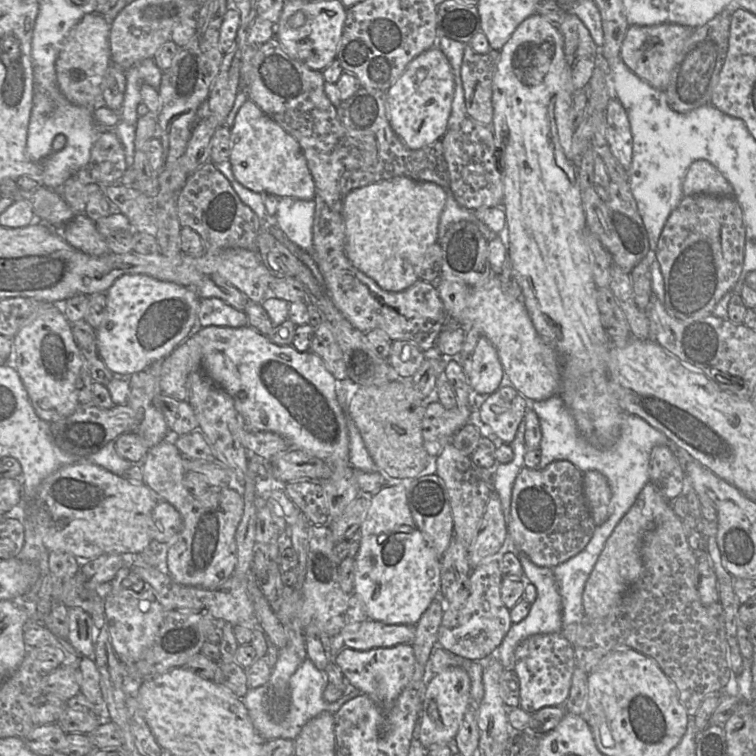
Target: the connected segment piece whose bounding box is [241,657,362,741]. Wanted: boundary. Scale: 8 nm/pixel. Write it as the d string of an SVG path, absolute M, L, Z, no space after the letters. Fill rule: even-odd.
M307 657L290 678L290 709L286 717L281 722L274 722L266 713L266 684L258 688L249 689L246 695L241 698L241 700L248 711L249 717L256 732L263 740L268 741L278 738L294 740L299 735L302 727L309 720L321 714L322 712L329 712L334 715L344 703L362 694L354 687L352 687L349 691L347 685L347 690L340 699L335 702L327 702L323 698L323 691L327 684L328 681L326 679L325 673L317 669L312 661Z

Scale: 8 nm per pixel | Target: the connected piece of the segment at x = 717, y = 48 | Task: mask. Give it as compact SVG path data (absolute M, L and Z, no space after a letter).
M726 9L700 27L693 28L686 40L671 73L665 90L671 109L687 113L706 104L711 104L712 92L719 80L729 45L731 9Z

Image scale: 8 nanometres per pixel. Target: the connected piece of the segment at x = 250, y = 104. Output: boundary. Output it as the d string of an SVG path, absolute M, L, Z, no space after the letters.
M247 100L239 109L233 127L230 129L231 153L229 161L232 172L244 187L262 195L294 197L313 200L316 187L307 166L307 161L298 141L287 133L277 122L268 117L253 101Z

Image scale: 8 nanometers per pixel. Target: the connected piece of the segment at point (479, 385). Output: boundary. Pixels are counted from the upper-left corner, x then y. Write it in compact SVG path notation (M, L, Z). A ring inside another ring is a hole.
M484 336L479 339L470 358L462 360L473 393L488 396L506 383L506 376L493 344Z

